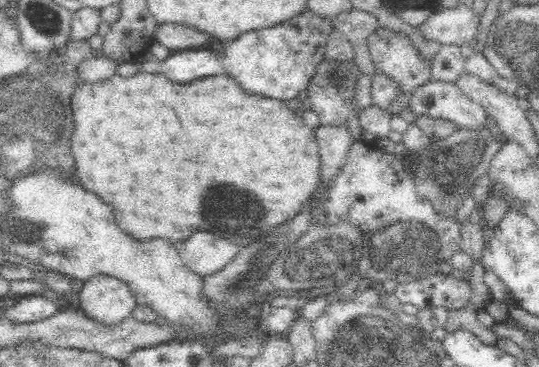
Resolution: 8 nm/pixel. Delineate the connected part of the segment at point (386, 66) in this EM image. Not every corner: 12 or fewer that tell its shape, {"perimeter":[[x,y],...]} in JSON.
{"perimeter":[[378,28],[367,38],[377,73],[396,82],[387,112],[409,108],[431,81],[433,59],[406,35]]}

